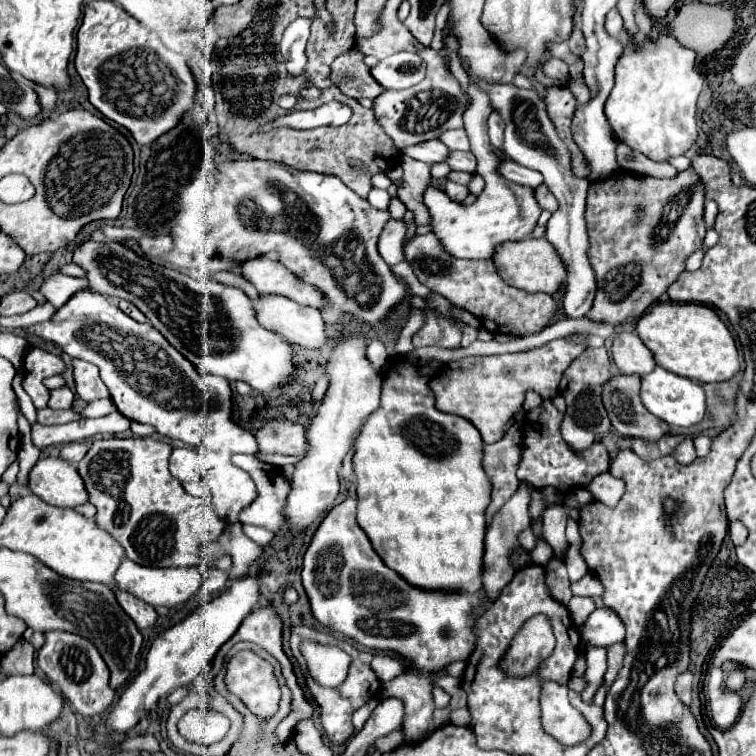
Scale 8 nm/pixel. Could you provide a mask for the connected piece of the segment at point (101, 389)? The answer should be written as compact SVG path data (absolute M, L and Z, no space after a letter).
M74 360L74 380L76 380L76 392L82 400L92 402L100 400L102 394L108 396L108 388L102 384L102 378L98 374L98 368L84 360Z

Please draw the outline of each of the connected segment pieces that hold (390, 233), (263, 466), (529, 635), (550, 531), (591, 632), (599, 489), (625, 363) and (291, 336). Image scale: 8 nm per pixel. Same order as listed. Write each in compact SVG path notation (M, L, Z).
M390 218L384 232L382 232L382 236L380 236L380 240L378 240L378 252L390 266L404 260L404 244L402 244L402 240L404 240L404 224L402 224L402 220Z
M234 454L234 464L246 470L258 488L258 498L240 514L242 524L262 526L272 532L280 532L286 526L284 506L292 484L284 478L278 466L254 460L256 456L248 454Z
M544 614L534 616L516 634L508 654L502 660L502 670L510 672L512 676L528 676L544 658L548 658L552 648L554 634L550 620Z
M556 502L556 504L550 504L544 514L542 514L542 522L544 522L544 540L554 548L556 552L556 558L564 560L566 556L566 550L568 550L568 540L566 540L566 518L568 518L568 510L564 504Z
M596 608L581 628L582 643L592 646L612 646L623 642L626 629L612 608Z
M604 472L590 482L588 490L592 492L596 502L602 502L606 506L616 506L624 494L624 482L614 478L610 472Z
M616 334L612 346L612 358L620 374L638 374L644 376L656 368L652 352L644 346L638 334Z
M264 296L254 308L258 322L264 328L284 336L290 344L298 344L308 350L322 350L328 342L318 308L300 306L286 296Z

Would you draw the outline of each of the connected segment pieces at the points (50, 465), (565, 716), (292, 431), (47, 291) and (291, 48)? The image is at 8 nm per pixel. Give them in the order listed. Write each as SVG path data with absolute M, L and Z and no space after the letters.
M40 458L30 470L30 490L46 504L76 508L88 502L78 470L62 458Z
M544 682L542 686L542 696L540 696L540 704L542 704L542 726L548 734L552 734L558 742L566 744L566 746L574 746L582 740L586 740L590 736L588 732L588 724L586 720L582 718L582 714L570 706L568 702L568 688L572 690L572 682L570 686L560 686L556 682Z
M274 418L254 434L262 454L304 454L308 450L306 428L286 418Z
M58 272L58 274L52 274L48 280L44 280L38 290L46 298L46 302L50 302L54 308L60 308L62 304L68 302L72 294L84 288L88 288L86 278L72 278Z
M298 18L284 30L280 52L282 52L284 64L286 64L286 70L290 76L304 74L304 66L308 62L306 42L310 36L310 24L312 22L308 18Z

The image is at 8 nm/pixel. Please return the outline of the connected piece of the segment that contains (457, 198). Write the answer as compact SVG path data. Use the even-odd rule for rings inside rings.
M446 182L446 188L444 188L444 192L448 194L448 198L450 200L454 200L454 202L462 202L470 192L468 192L468 188L466 186L462 186L462 184L456 184L456 182Z

